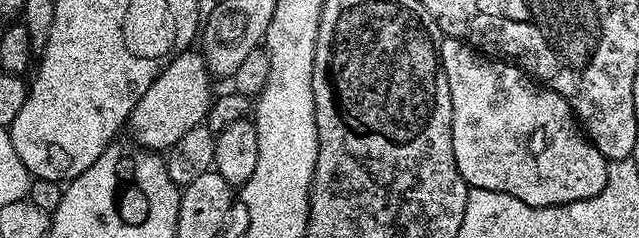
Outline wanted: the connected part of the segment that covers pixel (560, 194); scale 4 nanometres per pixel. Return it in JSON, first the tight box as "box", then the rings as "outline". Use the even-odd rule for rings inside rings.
{"box":[439,38,609,207],"outline":[[[442,38],[439,43],[439,50],[441,53],[441,68],[447,77],[447,85],[451,89],[455,161],[457,162],[459,173],[465,178],[470,188],[478,187],[488,191],[507,193],[511,197],[519,197],[519,201],[523,201],[532,207],[554,207],[555,205],[574,203],[575,201],[583,201],[584,199],[595,197],[603,189],[603,185],[607,185],[609,163],[599,153],[599,149],[595,149],[595,145],[589,140],[588,135],[583,133],[576,115],[569,107],[568,101],[559,93],[555,93],[550,87],[538,83],[536,79],[526,75],[520,67],[508,61],[498,61],[496,58],[482,55],[480,51],[470,47],[464,39]]]}

